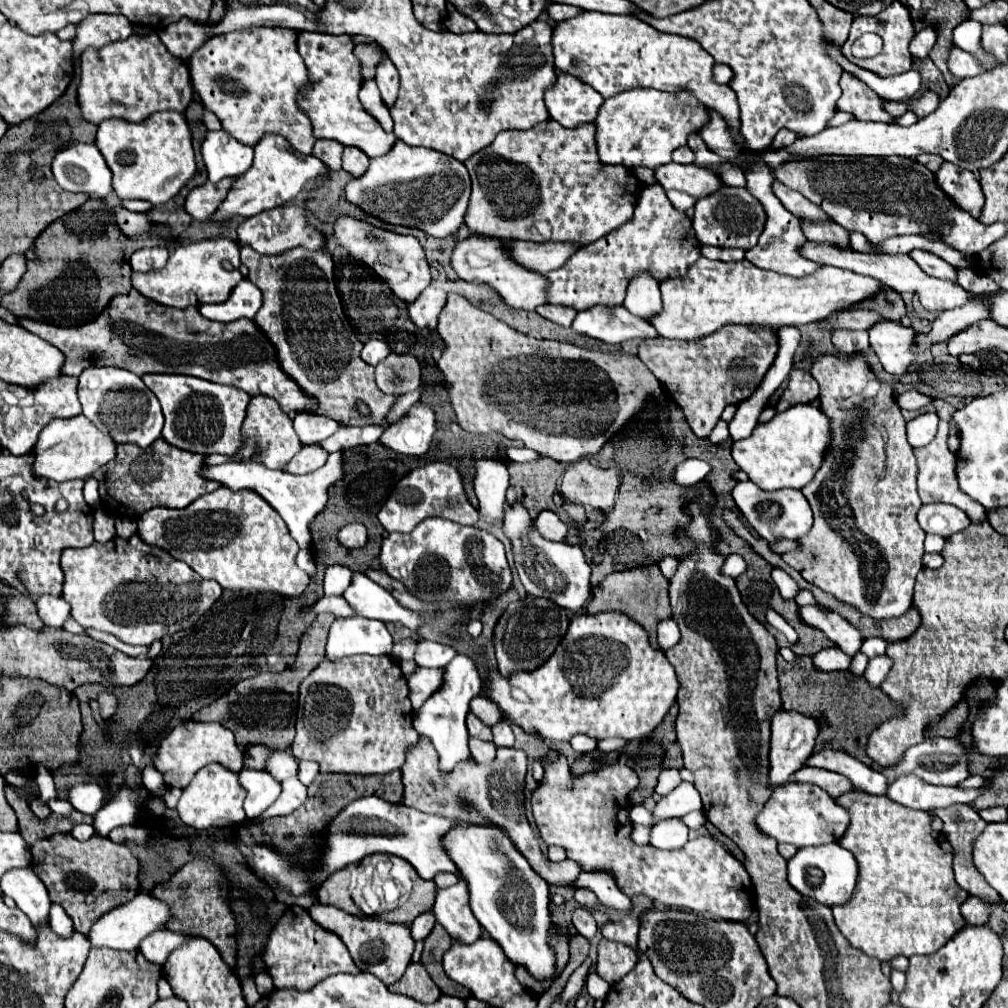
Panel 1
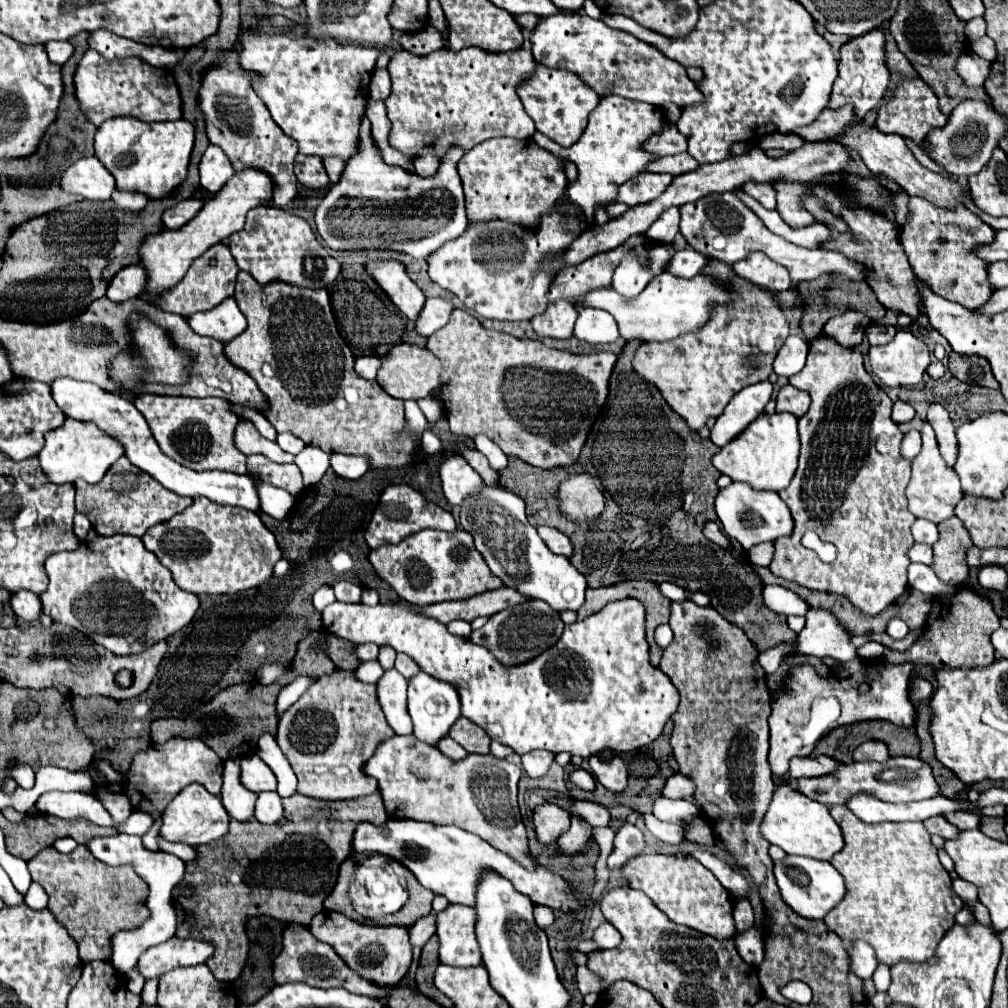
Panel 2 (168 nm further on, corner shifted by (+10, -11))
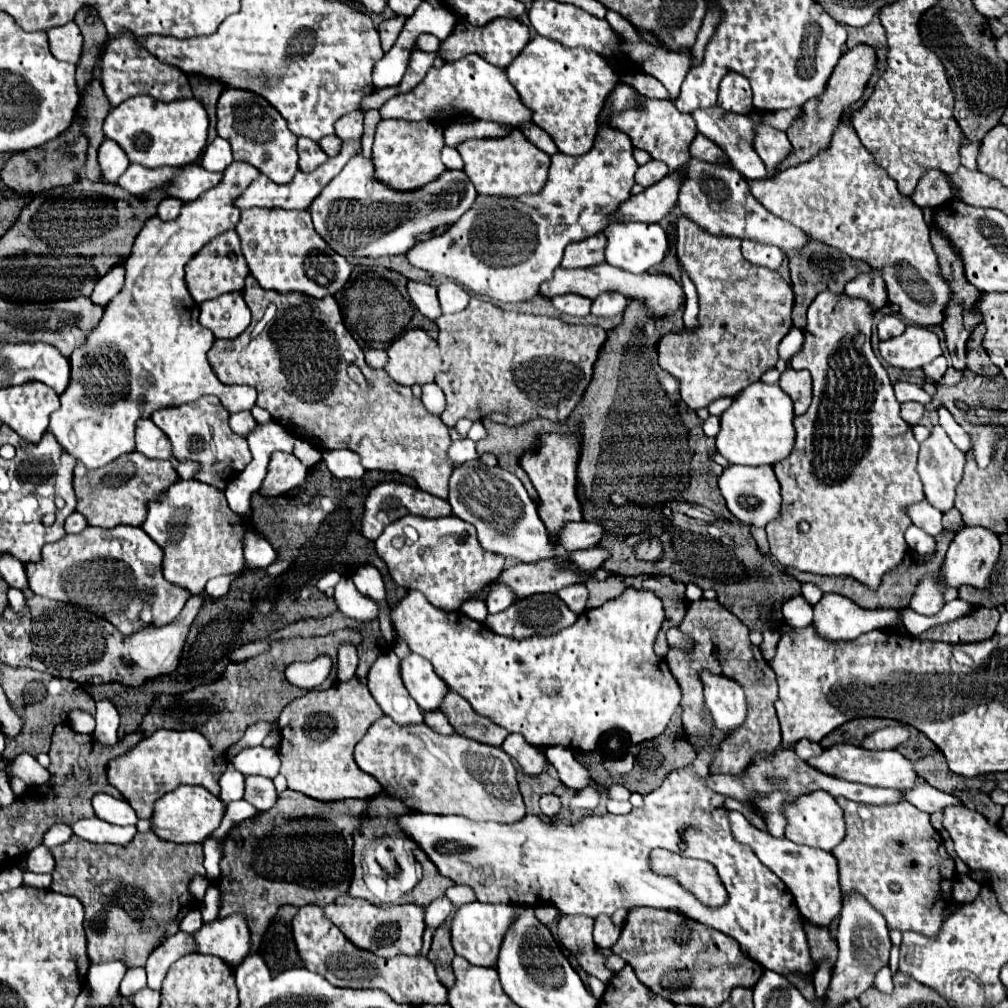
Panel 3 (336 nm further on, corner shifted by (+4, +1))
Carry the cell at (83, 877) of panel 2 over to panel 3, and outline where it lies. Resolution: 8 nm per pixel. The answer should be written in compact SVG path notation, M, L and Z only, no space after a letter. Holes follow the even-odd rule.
M153 832L135 834L127 846L115 844L89 844L77 836L69 842L51 848L55 856L55 870L51 890L79 898L85 906L85 932L87 932L87 954L93 964L121 960L127 968L145 966L155 944L179 932L179 924L185 914L199 906L189 894L189 882L199 874L205 876L203 868L203 846L175 846L173 842L161 842Z

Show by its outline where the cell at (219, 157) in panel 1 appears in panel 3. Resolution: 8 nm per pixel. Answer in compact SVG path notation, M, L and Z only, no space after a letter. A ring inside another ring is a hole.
M219 136L205 148L203 158L201 158L201 166L209 172L223 172L231 162L233 162L231 146Z

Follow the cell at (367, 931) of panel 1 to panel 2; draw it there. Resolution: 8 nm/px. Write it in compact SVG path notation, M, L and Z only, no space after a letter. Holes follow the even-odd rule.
M319 912L311 920L309 930L317 940L331 944L351 970L377 986L397 986L409 970L411 944L407 938L407 928L403 926L369 926L353 922L343 914Z

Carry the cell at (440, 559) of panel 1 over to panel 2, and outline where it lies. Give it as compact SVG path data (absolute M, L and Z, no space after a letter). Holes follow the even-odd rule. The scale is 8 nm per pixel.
M421 530L407 536L401 544L385 544L369 554L377 576L385 580L401 600L425 606L445 600L465 600L487 590L497 590L503 582L489 570L483 556L473 544L473 536L465 530L437 532Z

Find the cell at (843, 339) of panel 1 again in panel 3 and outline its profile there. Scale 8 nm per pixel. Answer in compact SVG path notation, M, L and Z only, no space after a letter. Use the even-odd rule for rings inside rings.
M871 268L869 272L857 274L853 278L853 282L847 282L845 294L853 296L853 298L865 298L865 300L869 300L875 310L881 310L887 304L885 282L883 282L879 270L875 270L875 268Z

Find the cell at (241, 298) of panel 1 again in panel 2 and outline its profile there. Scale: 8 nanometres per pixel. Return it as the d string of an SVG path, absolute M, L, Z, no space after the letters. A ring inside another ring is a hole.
M227 298L223 304L213 310L199 312L187 318L191 330L199 336L211 336L221 342L229 342L237 334L241 334L247 326L243 312L239 310L235 298Z

